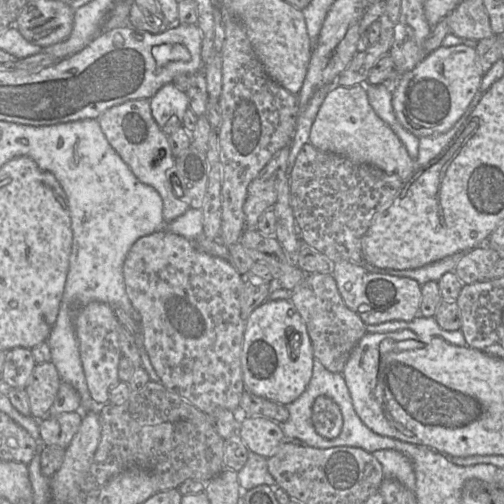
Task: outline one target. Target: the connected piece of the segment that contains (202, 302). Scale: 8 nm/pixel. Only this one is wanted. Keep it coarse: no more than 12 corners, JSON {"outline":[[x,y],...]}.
{"outline":[[168,231],[124,260],[161,383],[238,410],[244,278]]}

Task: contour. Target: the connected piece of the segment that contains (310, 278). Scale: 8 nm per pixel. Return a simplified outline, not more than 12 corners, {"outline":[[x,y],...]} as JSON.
{"outline":[[330,273],[306,274],[291,300],[314,357],[342,373],[367,333]]}

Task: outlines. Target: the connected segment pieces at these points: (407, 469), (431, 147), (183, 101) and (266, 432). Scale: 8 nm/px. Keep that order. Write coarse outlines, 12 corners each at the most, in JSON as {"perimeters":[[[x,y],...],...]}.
{"perimeters":[[[392,449],[371,453],[384,477],[396,479],[415,492],[411,460]],[[476,93],[466,112],[449,131],[419,138],[417,167],[425,166],[463,126],[480,102]],[[168,83],[150,99],[159,128],[183,127],[189,99]],[[242,417],[237,433],[265,458],[285,440],[281,424]]]}

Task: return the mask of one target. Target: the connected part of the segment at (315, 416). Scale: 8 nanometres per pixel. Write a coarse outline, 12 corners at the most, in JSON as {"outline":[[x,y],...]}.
{"outline":[[318,396],[312,406],[315,431],[339,436],[343,416],[331,398]]}

